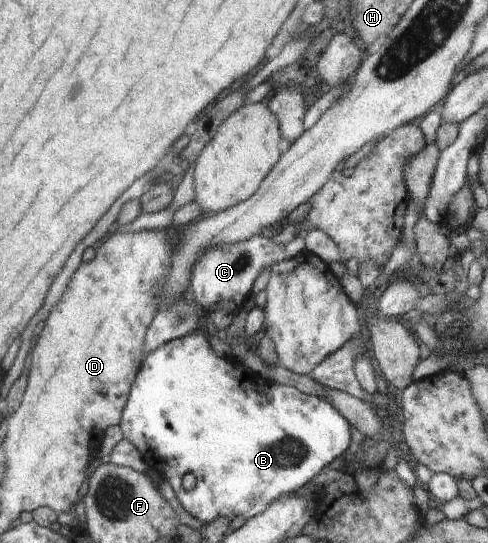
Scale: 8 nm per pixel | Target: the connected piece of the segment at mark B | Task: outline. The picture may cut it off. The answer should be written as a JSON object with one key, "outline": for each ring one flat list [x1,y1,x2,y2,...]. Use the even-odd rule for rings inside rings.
{"outline":[[200,330,167,341,145,357,144,363,142,363,139,373,131,385,130,399,127,401,126,410,123,412,120,427,123,439,128,440,136,448,136,451,142,454,148,469,167,479,182,507,192,517,196,517,198,521,202,521,204,524,220,517,233,519,237,515,244,515,244,517,250,519,261,514,267,507,286,497,286,495,298,493,302,486,310,483,328,464,332,464,340,456,346,455,350,439,352,439,347,418,330,402,302,393,294,386,267,381,237,359,219,356,211,348,206,336],[186,473,192,473,196,477,196,487,192,491,186,491,182,486,182,477]]}

